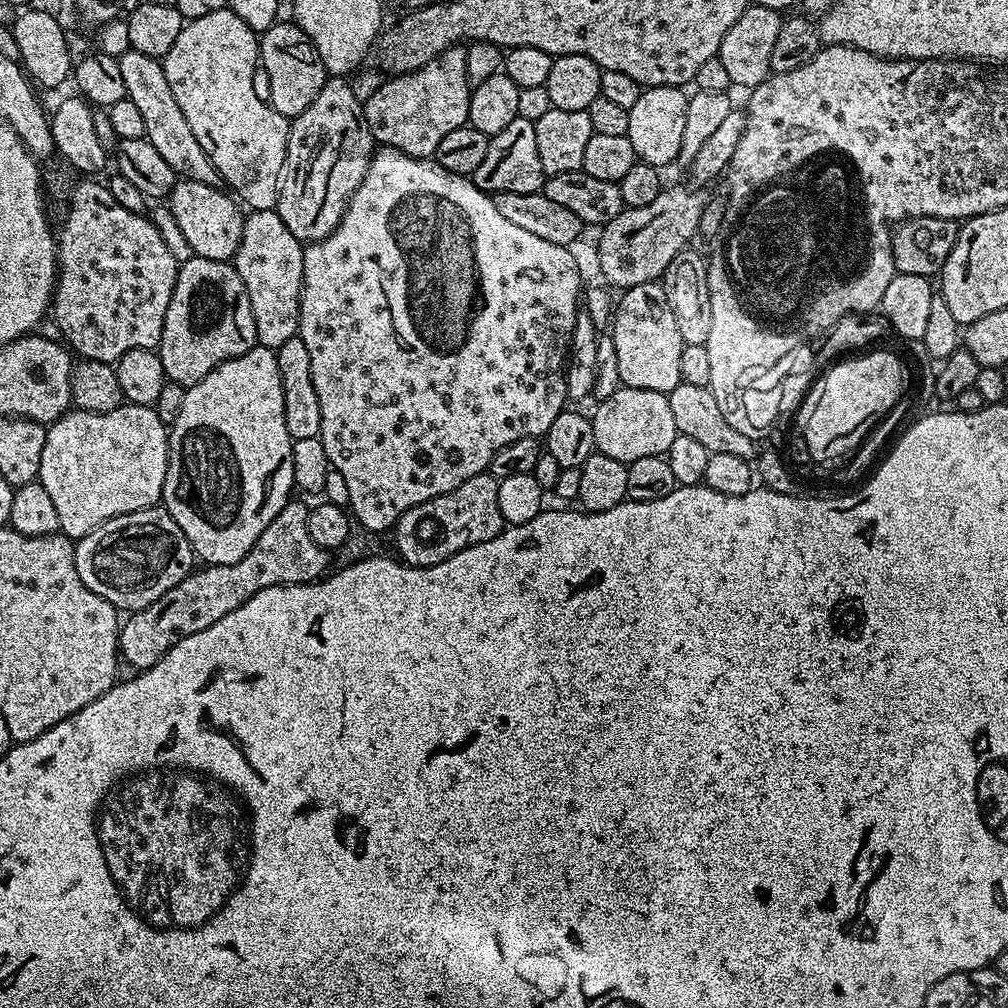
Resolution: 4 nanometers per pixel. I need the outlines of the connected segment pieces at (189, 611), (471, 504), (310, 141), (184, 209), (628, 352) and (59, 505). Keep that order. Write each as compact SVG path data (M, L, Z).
M289 499L288 503L282 506L282 510L274 518L274 522L270 522L270 526L266 526L266 530L262 530L258 542L254 542L252 549L241 560L233 564L209 564L197 567L189 572L188 577L182 582L178 582L170 590L166 590L166 594L162 594L162 598L158 598L150 606L133 611L129 615L132 617L128 621L126 619L123 621L120 630L118 652L123 663L125 660L126 663L133 664L133 669L136 670L153 668L179 640L190 634L198 634L198 630L206 630L206 626L214 626L214 622L218 622L218 618L226 618L226 614L238 610L238 606L242 606L254 594L258 594L270 586L310 584L321 579L329 571L328 556L330 556L330 552L327 548L314 546L313 540L310 539L310 529L306 526L309 505L303 499L300 499L301 501L296 499Z
M480 472L474 478L466 478L466 482L462 482L462 486L406 510L406 514L399 516L394 525L396 548L400 551L399 559L414 568L428 568L431 564L442 562L478 542L486 542L495 538L506 527L502 518L502 510L498 510L499 485L500 481L492 477L491 472Z
M329 75L324 81L318 98L306 106L304 113L291 121L288 129L288 149L284 169L280 175L280 195L274 211L286 222L290 234L302 242L325 240L340 225L348 208L348 199L362 186L362 178L374 155L372 131L364 117L364 105L354 98L351 83L345 77Z
M180 178L172 187L172 193L166 197L166 203L178 221L186 242L190 242L192 255L225 262L235 257L242 242L245 213L240 212L241 205L223 187L215 188L197 180Z
M648 280L627 289L621 296L624 297L615 305L610 323L621 385L665 394L672 392L674 386L682 382L678 365L685 343L674 319L674 310L670 310L670 302L666 302L663 283Z
M125 402L109 412L69 410L47 425L47 430L38 482L54 501L60 532L69 540L78 542L110 518L161 503L168 469L169 429L159 420L155 407Z

